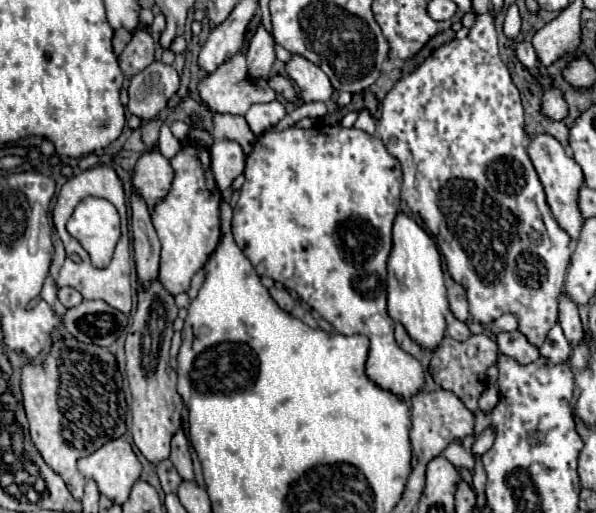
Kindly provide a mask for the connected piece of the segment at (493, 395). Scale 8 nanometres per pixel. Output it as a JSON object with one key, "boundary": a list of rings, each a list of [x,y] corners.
{"boundary":[[[488,385],[488,387],[484,389],[482,397],[480,397],[480,409],[482,409],[484,413],[490,413],[490,411],[496,407],[498,401],[500,401],[498,387],[496,387],[496,385]]]}

